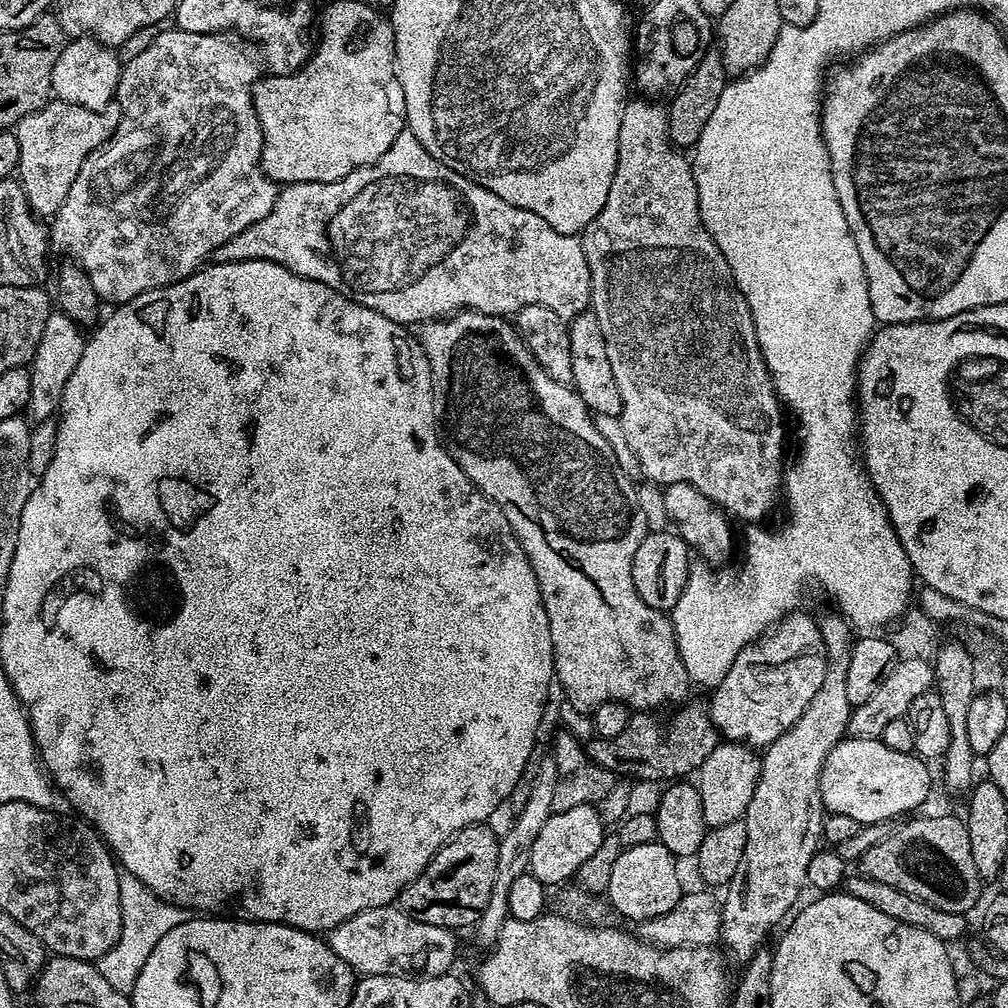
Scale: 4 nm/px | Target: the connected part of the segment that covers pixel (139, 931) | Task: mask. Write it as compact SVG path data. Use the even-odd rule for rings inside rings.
M121 871L119 876L119 905L122 908L122 932L115 946L96 961L96 965L99 973L114 990L129 995L151 951L174 926L180 926L190 920L192 914L189 909L154 895L138 878L125 871Z

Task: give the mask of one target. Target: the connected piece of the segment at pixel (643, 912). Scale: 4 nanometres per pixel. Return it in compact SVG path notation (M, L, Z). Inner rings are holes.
M662 843L634 846L623 849L618 862L614 862L614 870L610 873L610 886L606 899L628 920L643 922L653 920L670 910L680 900L680 872L676 869L677 857Z

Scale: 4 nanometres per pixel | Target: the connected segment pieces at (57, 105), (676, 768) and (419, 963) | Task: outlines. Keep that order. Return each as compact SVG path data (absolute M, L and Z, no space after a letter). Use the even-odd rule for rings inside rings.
M53 99L14 125L20 151L18 183L23 186L28 205L37 217L55 216L62 202L66 202L66 194L70 194L70 186L74 178L78 178L82 162L86 162L93 150L111 138L118 121L119 107L109 106L102 112L95 112Z
M693 702L685 703L683 706L677 707L676 712L672 716L672 721L668 724L668 733L665 734L662 729L656 725L655 715L652 714L632 714L629 715L626 726L622 730L622 734L618 734L606 746L605 741L600 738L592 738L592 741L587 741L586 751L588 759L593 760L596 764L603 764L606 768L620 770L623 764L640 764L644 763L646 767L638 773L641 780L655 780L657 782L672 782L677 778L684 778L687 772L692 774L699 773L702 762L706 762L708 755L718 747L722 742L722 737L717 732L714 722L712 721L709 709L704 708L700 704L692 704Z
M378 906L346 918L327 933L328 948L360 976L442 976L456 960L456 936L451 928L430 926L410 918L398 906Z

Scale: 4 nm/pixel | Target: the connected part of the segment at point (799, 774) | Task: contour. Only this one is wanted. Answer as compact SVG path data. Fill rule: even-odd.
M839 614L819 617L818 623L826 650L826 674L822 678L822 686L818 686L818 694L810 698L810 706L806 706L802 718L798 718L798 722L794 722L794 726L790 726L786 734L782 734L763 749L758 786L754 790L754 798L750 798L750 806L743 818L746 826L746 854L742 854L742 866L738 866L738 874L734 874L732 881L726 885L725 892L728 893L722 896L720 940L728 947L727 955L732 955L734 959L740 960L739 962L747 962L755 954L756 949L761 947L765 943L764 939L771 934L772 927L797 907L796 899L799 898L800 891L805 891L810 858L818 851L819 844L816 843L821 843L826 815L820 797L822 766L832 747L845 739L848 719L852 716L854 705L846 695L846 674L850 671L854 629Z

